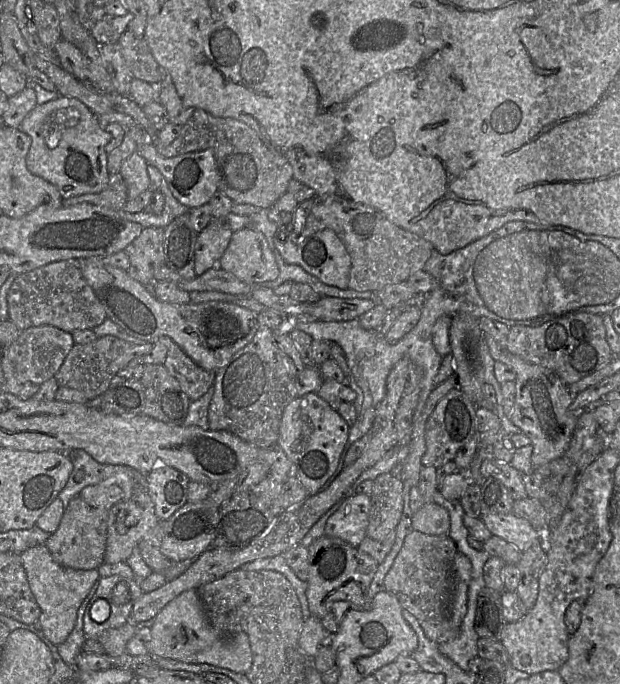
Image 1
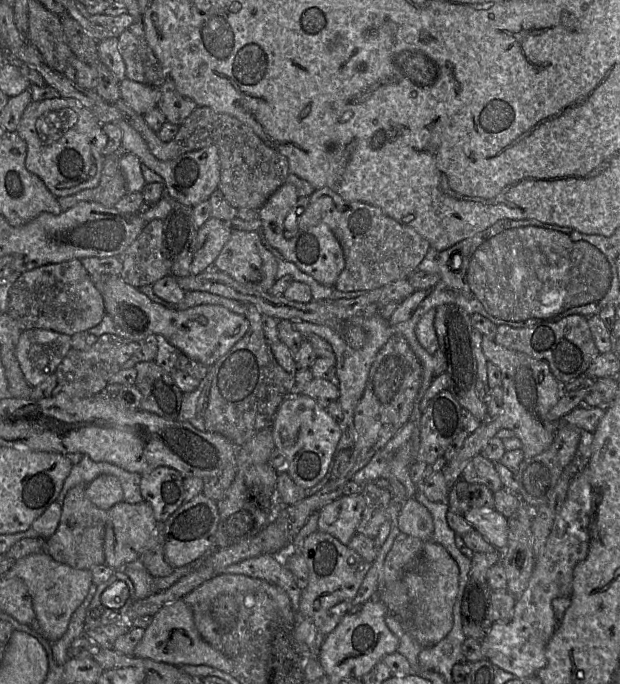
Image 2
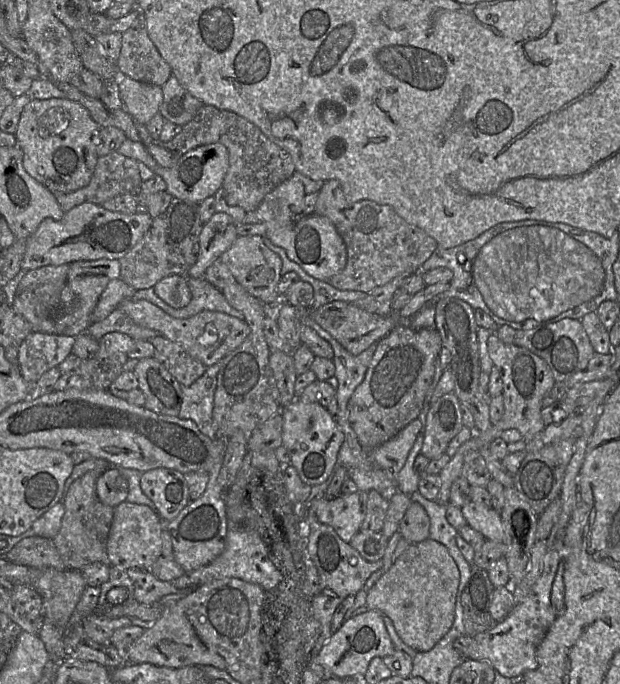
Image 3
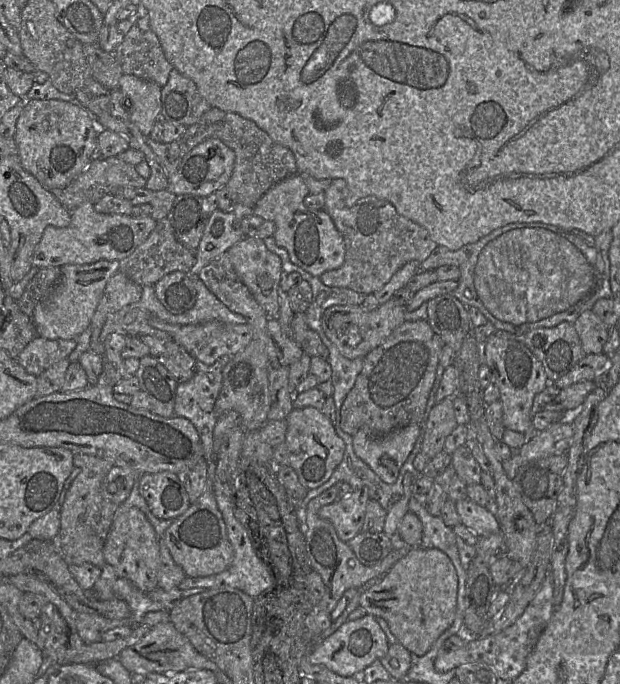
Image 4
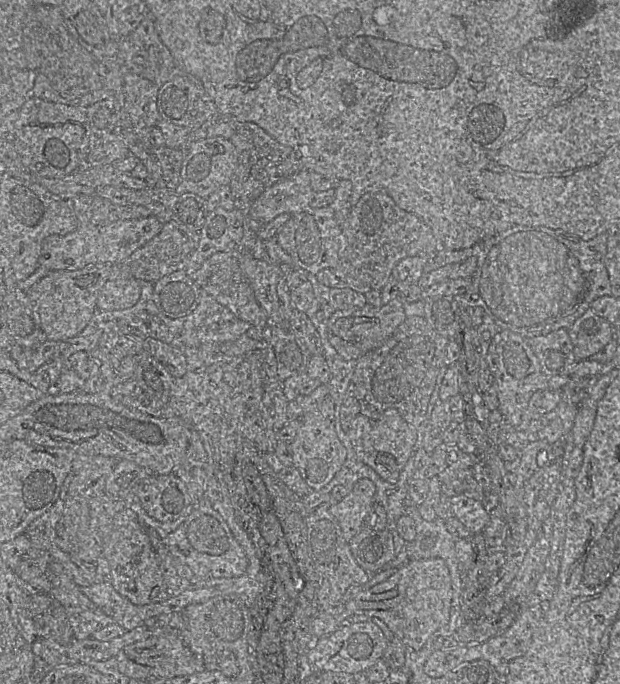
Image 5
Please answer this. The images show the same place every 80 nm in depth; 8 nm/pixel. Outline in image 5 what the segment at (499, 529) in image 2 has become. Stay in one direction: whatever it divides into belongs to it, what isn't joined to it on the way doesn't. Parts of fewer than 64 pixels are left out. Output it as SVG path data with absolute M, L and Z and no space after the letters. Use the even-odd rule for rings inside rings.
M461 494L451 498L452 511L473 534L482 534L490 521L490 508L483 502Z

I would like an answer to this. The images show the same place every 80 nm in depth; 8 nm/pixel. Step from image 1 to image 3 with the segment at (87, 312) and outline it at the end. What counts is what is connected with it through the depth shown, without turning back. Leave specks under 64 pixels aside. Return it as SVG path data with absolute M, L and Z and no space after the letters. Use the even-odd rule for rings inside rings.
M69 264L47 265L28 271L20 281L12 307L32 325L34 331L54 334L54 316L61 307L61 296L67 284L68 271Z

